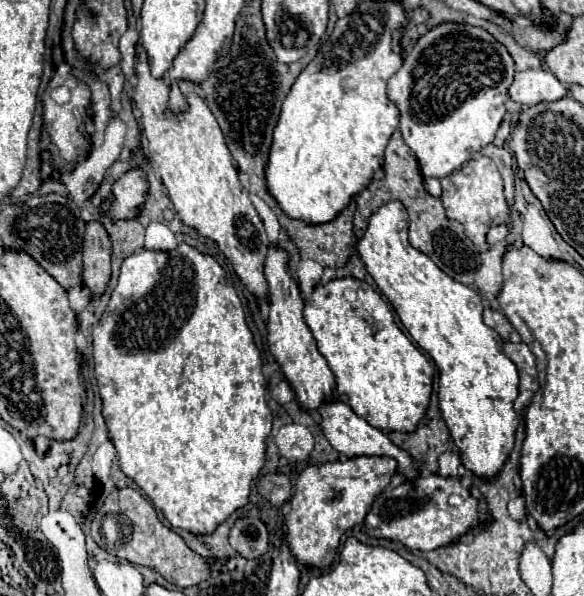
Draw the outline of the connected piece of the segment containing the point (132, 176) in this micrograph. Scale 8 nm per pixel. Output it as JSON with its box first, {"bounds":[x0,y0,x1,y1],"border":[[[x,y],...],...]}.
{"bounds":[112,170,148,218],"border":[[[130,170],[122,178],[118,178],[112,186],[114,204],[112,204],[112,218],[134,218],[136,208],[146,200],[148,182],[142,170]]]}

